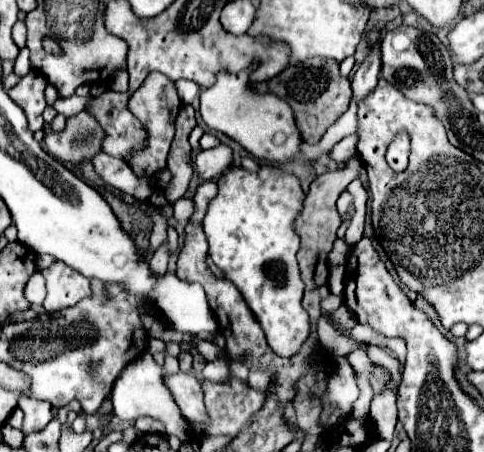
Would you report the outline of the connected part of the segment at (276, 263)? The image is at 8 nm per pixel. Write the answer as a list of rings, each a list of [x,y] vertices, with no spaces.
[[[263,164],[257,172],[229,168],[217,184],[219,194],[211,200],[203,220],[209,256],[225,278],[239,288],[275,354],[291,358],[311,332],[309,314],[301,306],[305,284],[295,258],[299,250],[295,218],[303,208],[305,192],[297,176],[271,164]]]

